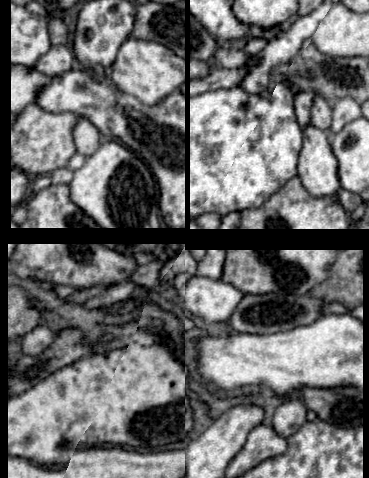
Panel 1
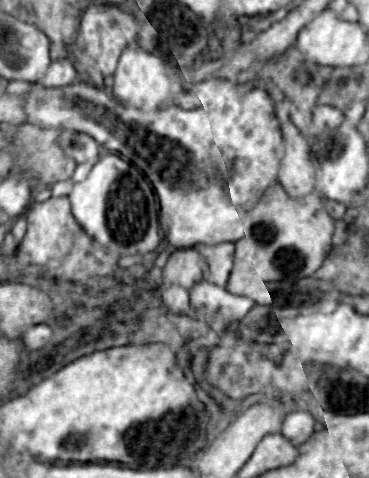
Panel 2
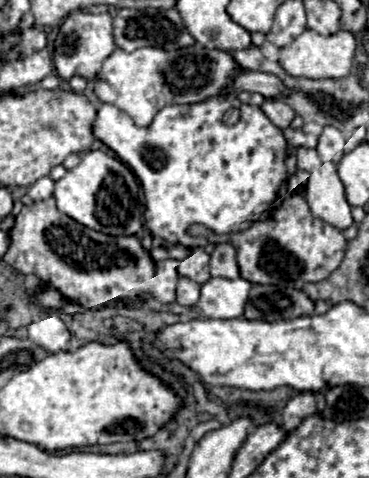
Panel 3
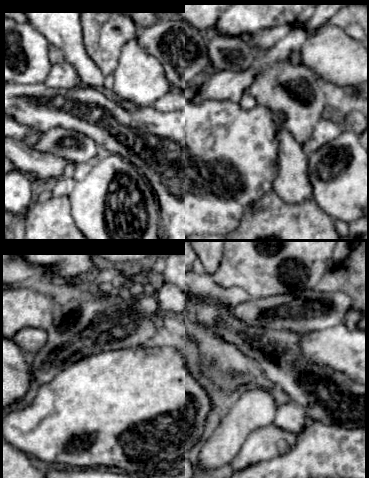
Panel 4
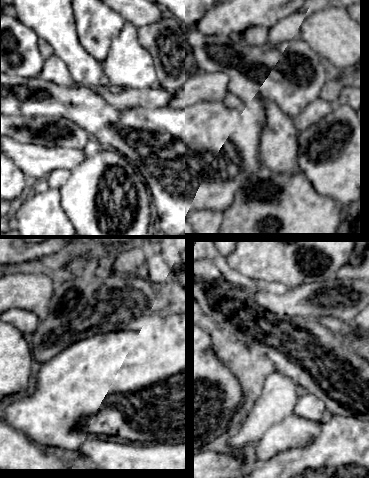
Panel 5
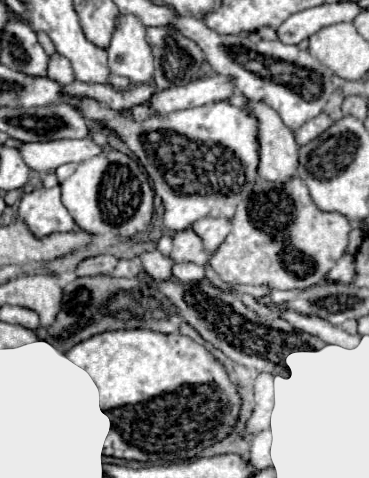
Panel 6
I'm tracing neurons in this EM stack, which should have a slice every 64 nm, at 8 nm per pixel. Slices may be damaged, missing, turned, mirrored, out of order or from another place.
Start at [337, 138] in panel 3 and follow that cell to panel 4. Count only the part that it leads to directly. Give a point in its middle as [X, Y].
[324, 132]

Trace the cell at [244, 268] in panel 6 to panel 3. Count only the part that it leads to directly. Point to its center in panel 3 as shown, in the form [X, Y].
[291, 249]

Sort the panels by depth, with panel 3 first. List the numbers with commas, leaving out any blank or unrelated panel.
3, 1, 2, 4, 5, 6

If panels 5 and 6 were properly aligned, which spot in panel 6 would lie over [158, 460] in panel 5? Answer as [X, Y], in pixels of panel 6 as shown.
[154, 477]

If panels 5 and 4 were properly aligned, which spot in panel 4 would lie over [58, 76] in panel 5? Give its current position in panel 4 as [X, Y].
[66, 83]

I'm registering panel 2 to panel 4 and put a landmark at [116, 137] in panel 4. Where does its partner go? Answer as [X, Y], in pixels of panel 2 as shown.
[116, 136]

